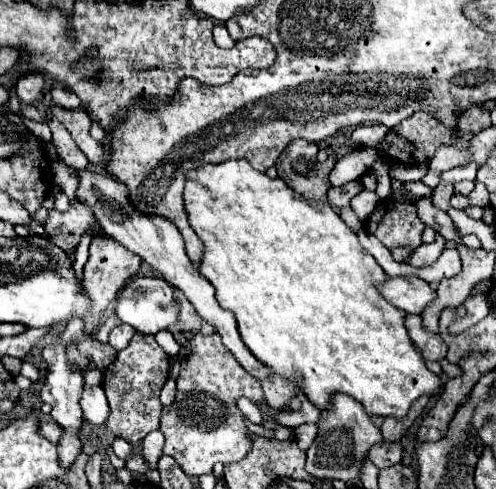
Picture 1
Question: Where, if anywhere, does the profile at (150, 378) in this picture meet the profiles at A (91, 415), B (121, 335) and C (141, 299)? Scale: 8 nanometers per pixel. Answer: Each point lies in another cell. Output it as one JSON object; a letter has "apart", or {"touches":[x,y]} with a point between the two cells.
{"A":{"touches":[108,404]},"B":{"touches":[128,342]},"C":{"touches":[143,333]}}

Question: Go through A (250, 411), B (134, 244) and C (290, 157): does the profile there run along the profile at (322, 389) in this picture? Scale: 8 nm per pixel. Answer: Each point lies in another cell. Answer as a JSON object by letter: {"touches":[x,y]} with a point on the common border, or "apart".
{"A":"apart","B":{"touches":[235,320]},"C":{"touches":[298,192]}}

